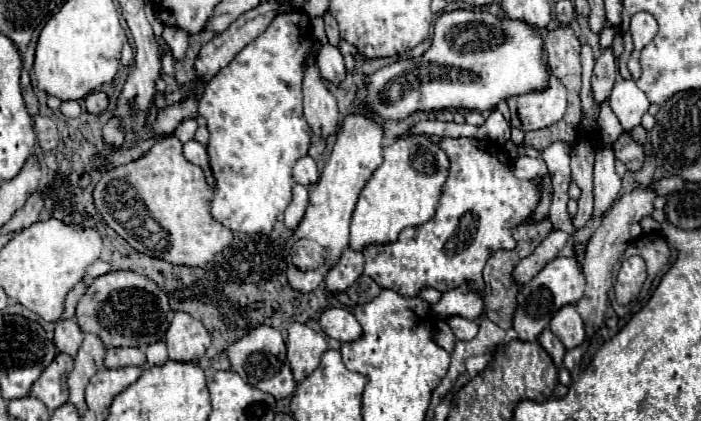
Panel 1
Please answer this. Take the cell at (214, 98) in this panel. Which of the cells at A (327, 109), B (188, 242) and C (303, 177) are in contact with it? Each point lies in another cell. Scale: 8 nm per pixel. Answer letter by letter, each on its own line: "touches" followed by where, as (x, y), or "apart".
A: touches (302, 103)
B: touches (215, 218)
C: touches (294, 165)

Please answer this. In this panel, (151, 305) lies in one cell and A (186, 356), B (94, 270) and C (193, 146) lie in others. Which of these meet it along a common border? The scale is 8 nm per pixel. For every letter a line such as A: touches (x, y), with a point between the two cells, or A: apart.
A: touches (167, 328)
B: touches (99, 276)
C: apart

